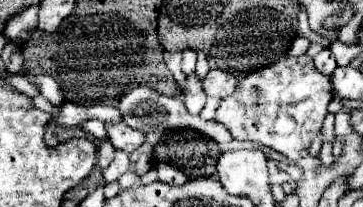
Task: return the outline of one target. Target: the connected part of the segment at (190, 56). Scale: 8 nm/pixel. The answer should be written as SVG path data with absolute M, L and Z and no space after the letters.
M185 49L183 51L183 73L191 75L195 71L195 61L197 61L197 53L193 49Z

